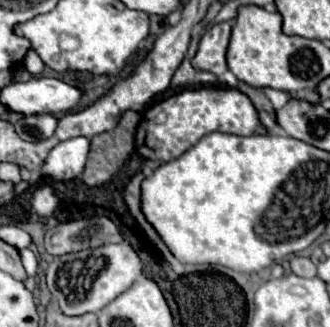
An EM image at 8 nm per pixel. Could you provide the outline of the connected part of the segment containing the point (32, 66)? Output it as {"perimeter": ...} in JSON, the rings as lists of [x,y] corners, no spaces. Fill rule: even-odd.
{"perimeter":[[[33,50],[27,52],[27,56],[25,56],[25,60],[23,60],[23,66],[25,66],[25,70],[27,70],[31,76],[37,76],[37,74],[41,74],[41,72],[45,70],[45,64],[41,64],[39,56],[37,56]]]}

